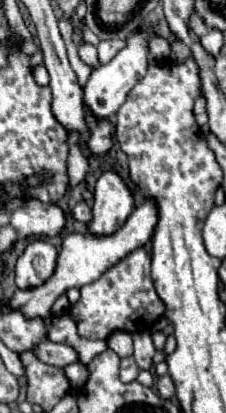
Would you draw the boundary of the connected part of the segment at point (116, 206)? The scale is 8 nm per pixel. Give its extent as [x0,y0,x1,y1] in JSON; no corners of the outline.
[88,171,134,235]

